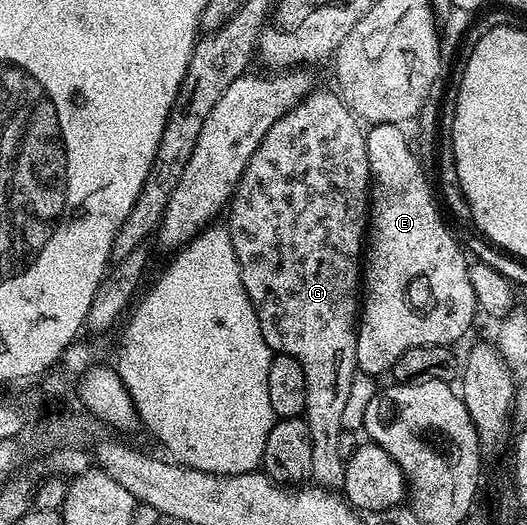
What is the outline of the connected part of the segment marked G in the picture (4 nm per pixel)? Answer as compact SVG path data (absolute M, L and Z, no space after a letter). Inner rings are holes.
M314 89L301 103L294 105L274 125L270 125L270 133L262 137L258 149L254 149L254 157L246 165L242 177L236 186L236 192L226 208L226 226L230 233L230 241L234 241L234 253L238 257L238 265L242 273L242 285L246 285L246 293L254 305L254 313L258 317L258 325L262 329L262 337L266 345L281 355L289 355L302 365L306 373L306 409L303 419L308 422L310 441L312 442L311 478L321 487L336 489L344 482L344 465L346 460L338 455L335 444L336 435L342 430L342 409L346 406L350 394L351 381L357 375L356 365L356 329L358 326L358 284L362 279L362 244L366 239L368 213L370 210L370 165L366 157L365 128L357 119L335 90L320 91Z

